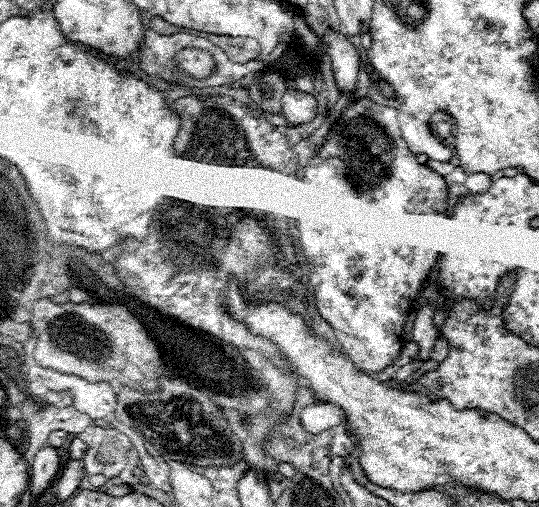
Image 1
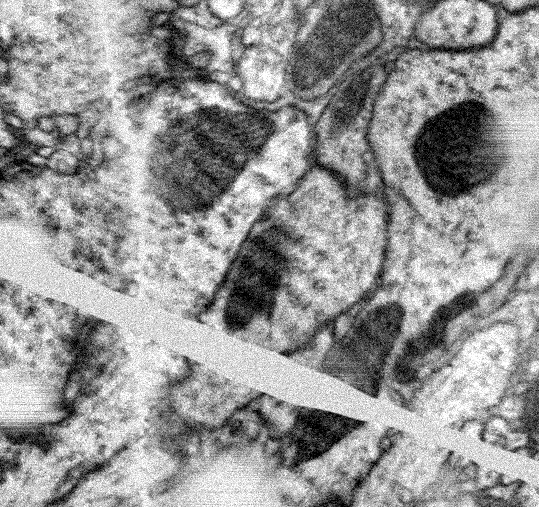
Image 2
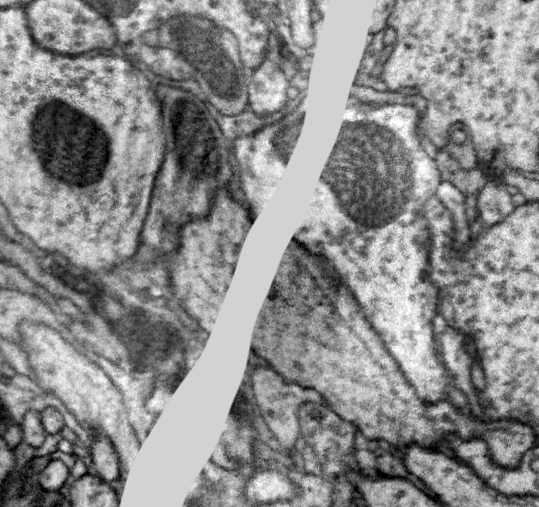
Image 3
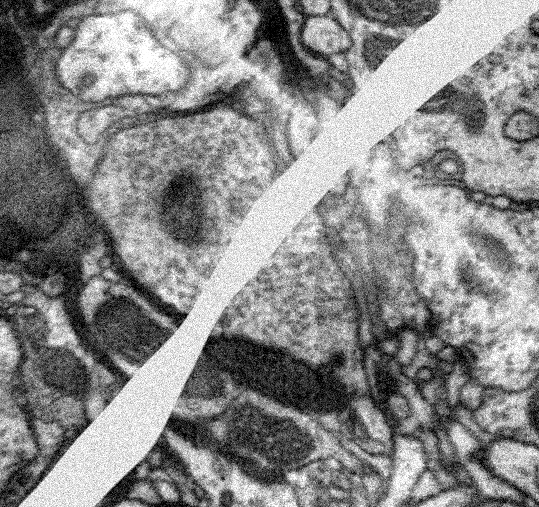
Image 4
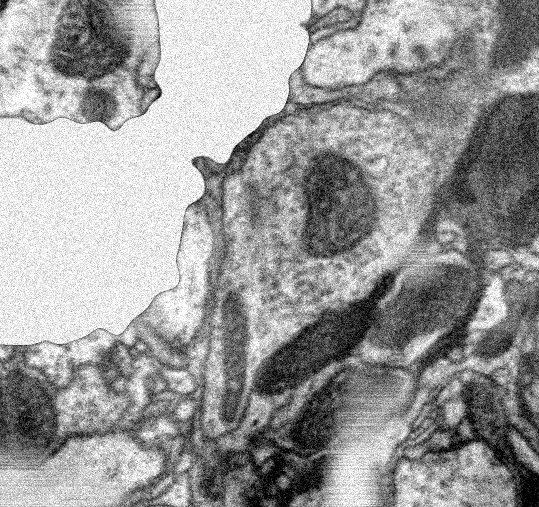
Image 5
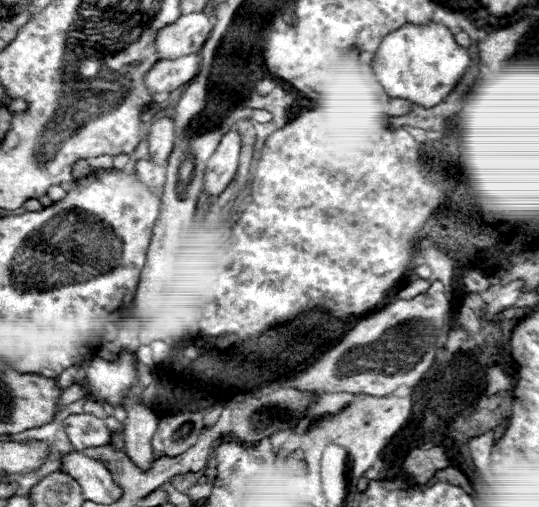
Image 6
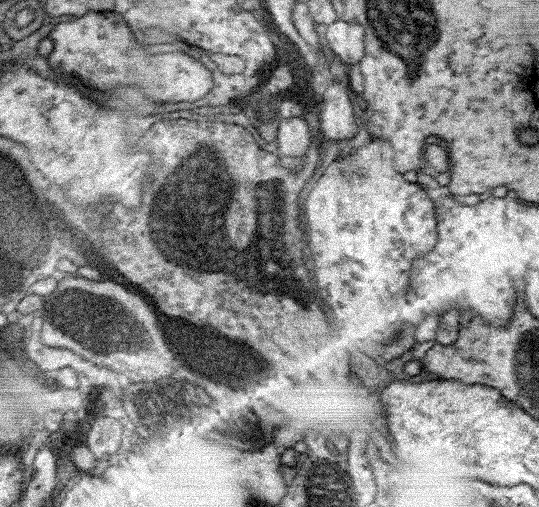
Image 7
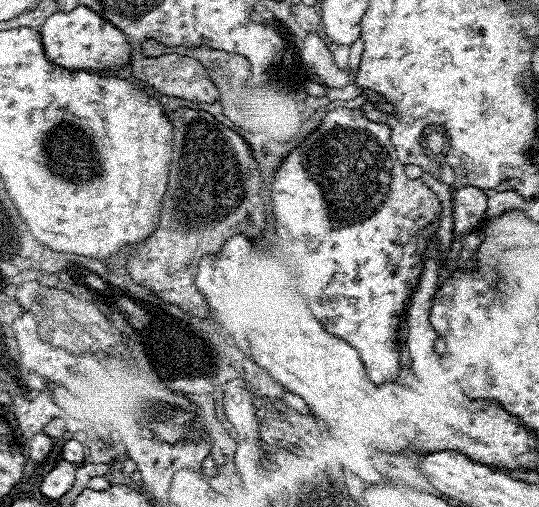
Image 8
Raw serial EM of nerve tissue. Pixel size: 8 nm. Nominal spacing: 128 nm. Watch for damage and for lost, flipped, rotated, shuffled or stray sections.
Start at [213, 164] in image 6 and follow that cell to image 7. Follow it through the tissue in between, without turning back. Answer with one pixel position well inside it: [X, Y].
[293, 134]

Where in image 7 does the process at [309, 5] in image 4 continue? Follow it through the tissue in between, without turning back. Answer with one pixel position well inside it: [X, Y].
[321, 10]

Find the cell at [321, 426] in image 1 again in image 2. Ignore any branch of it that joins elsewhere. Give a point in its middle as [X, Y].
[280, 408]

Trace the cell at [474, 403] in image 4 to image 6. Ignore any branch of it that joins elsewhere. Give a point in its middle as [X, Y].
[72, 394]

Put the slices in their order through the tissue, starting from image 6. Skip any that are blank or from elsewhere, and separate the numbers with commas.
6, 4, 5, 7, 1, 8, 3, 2

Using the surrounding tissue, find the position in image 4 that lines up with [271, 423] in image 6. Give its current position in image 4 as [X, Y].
[289, 441]

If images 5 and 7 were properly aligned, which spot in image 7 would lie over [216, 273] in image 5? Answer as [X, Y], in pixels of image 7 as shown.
[317, 269]

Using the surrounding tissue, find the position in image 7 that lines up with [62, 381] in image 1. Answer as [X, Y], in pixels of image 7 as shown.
[59, 362]

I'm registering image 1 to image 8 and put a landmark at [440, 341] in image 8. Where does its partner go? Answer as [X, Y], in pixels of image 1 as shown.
[444, 350]

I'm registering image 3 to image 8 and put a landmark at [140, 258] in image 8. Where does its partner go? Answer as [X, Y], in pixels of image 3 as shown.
[131, 247]

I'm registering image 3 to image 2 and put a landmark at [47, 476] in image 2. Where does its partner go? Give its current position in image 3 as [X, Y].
[504, 474]

